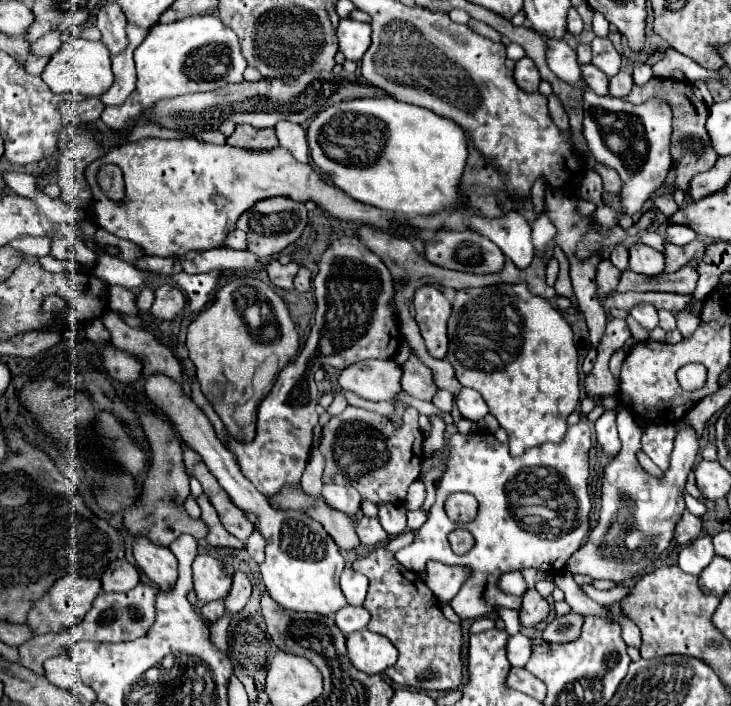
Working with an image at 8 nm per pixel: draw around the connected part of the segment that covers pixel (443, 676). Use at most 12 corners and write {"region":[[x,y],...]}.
{"region":[[386,546],[352,562],[370,580],[368,630],[400,652],[404,688],[462,682],[462,628]]}

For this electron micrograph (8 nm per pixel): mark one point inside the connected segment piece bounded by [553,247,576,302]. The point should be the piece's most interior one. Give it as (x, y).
(563, 286)

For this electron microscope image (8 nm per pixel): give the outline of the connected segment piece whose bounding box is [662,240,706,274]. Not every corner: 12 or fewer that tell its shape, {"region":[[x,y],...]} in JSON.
{"region":[[702,240],[664,248],[664,272],[676,272],[704,252]]}

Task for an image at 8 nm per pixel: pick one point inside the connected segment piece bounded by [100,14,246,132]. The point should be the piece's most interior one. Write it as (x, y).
(162, 65)

